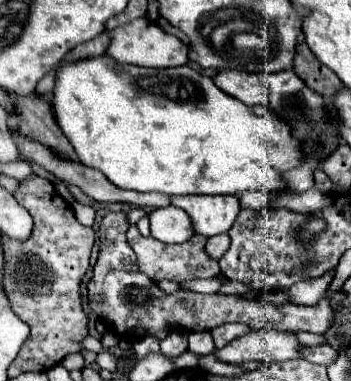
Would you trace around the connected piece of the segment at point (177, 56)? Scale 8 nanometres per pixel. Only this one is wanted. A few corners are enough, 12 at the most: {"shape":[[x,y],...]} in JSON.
{"shape":[[146,17],[112,29],[120,63],[186,65],[188,45]]}

